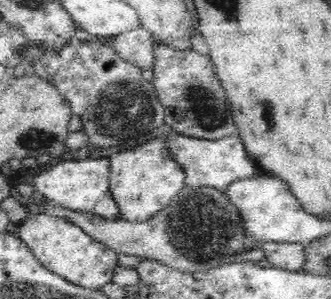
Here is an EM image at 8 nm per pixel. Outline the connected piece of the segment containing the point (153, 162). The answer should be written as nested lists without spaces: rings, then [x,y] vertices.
[[[167,130],[157,138],[149,138],[131,150],[119,150],[111,157],[111,176],[109,182],[115,199],[123,209],[123,218],[145,220],[174,202],[179,192],[187,185],[187,169],[169,149],[169,135],[175,131]]]

